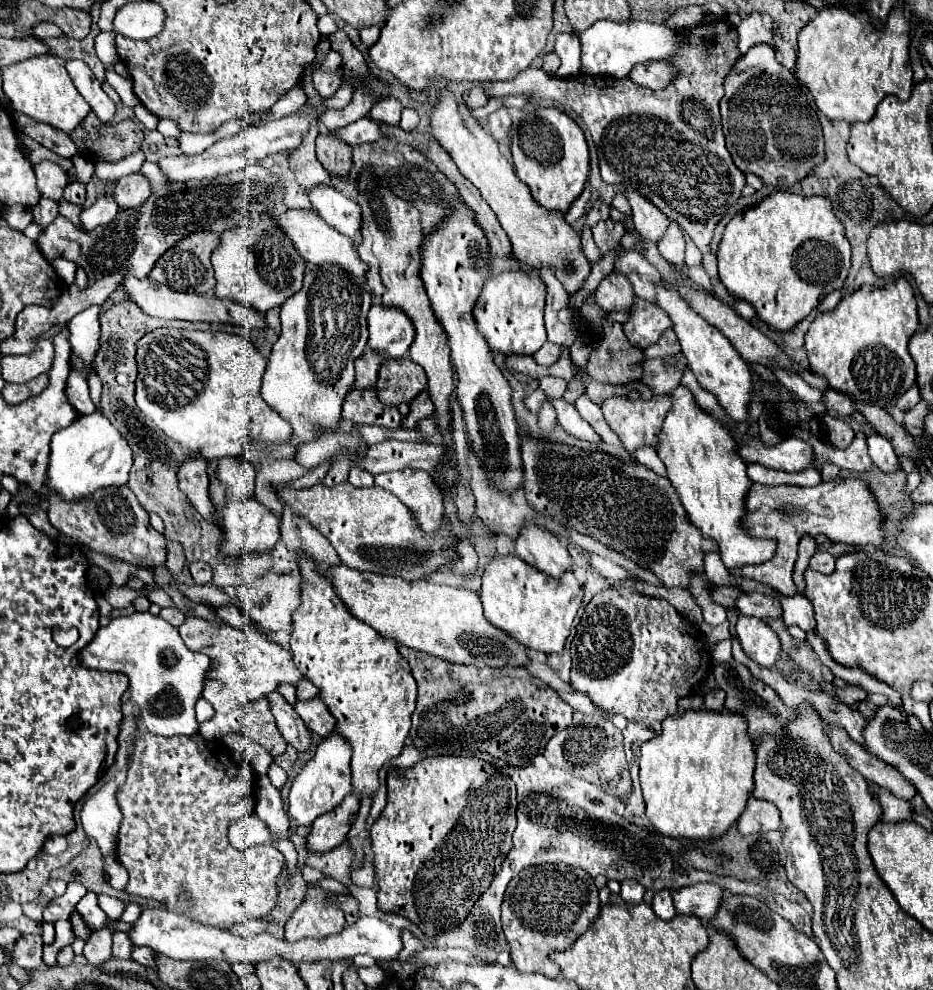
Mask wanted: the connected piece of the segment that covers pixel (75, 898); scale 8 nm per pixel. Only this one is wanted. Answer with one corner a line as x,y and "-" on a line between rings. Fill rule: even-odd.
68,883
68,889
62,897
56,897
48,903
48,907
44,909
44,921
46,923
56,923
60,919
70,919
72,911
76,909
76,905
80,903
80,899
86,895
86,887
82,883

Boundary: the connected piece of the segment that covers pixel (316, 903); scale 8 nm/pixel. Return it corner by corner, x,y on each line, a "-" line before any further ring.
308,887
304,903
292,913
284,927
284,939
294,943
300,939
326,939
344,929
346,919
338,907
326,903
326,891

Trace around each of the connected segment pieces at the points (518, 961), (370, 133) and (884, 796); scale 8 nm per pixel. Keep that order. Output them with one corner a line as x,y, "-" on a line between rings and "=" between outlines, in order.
538,865
528,867
520,875
516,875
504,895
502,903
502,929
506,935
506,941
510,945
512,963
522,973
540,973
542,961
550,957
552,951
566,951
574,945
574,941
590,927
590,923
600,913
600,899
598,889
594,885
594,879
580,867
570,865
=
364,117
364,119
358,119
342,129
336,129
332,131
338,139
346,141
350,147
356,147
356,145
364,145
364,143
372,143
372,141
378,141
382,137
386,137
380,129
380,125
370,119
370,117
=
868,783
868,791
870,791
870,795
872,795
874,799
878,799
880,807
882,807
882,817
884,817
884,821
898,823
898,821
910,819
912,807
910,807
908,801
890,795
886,789
878,787
876,783

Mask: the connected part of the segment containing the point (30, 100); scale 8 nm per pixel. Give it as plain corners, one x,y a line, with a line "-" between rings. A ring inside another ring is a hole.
46,53
40,57
26,59
24,63
16,63
12,67
2,69
2,79
4,79
4,93
18,113
24,113
40,123
48,123
64,131
66,135
70,135
90,111
90,105
78,93
66,71
66,61
60,57

